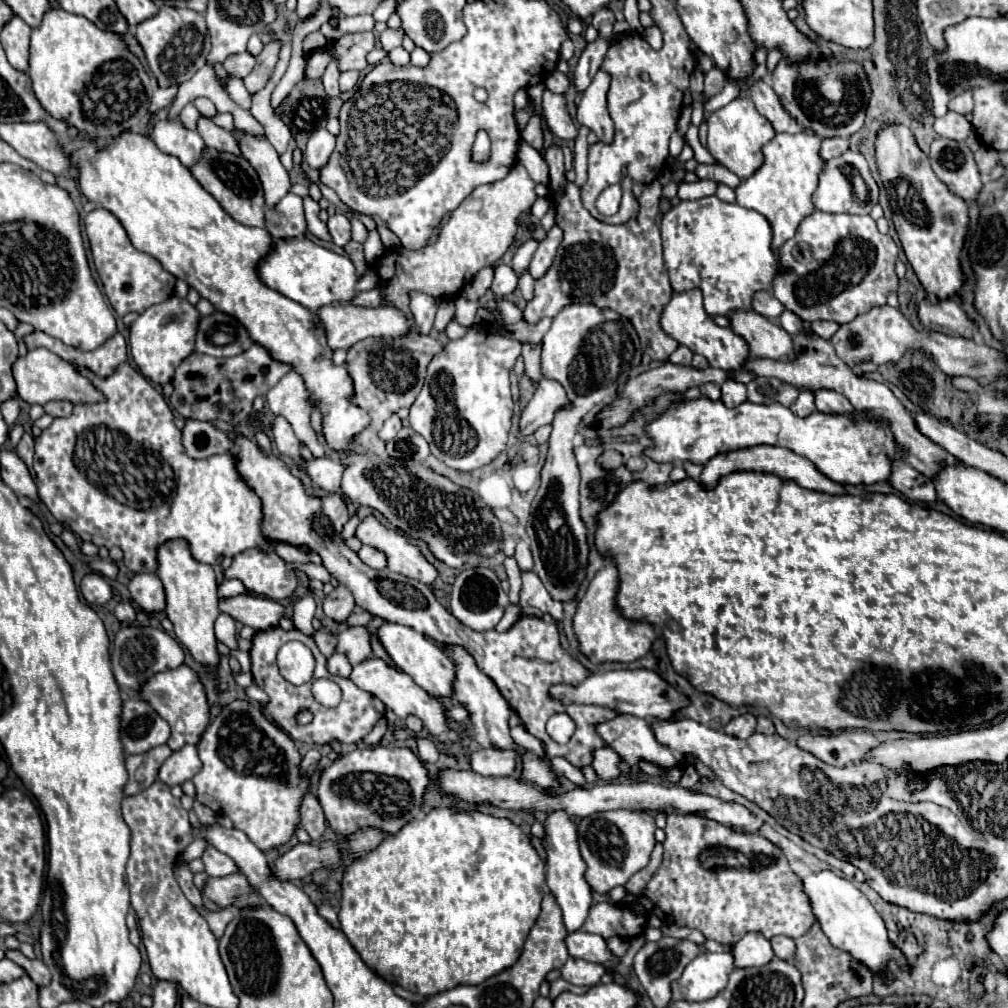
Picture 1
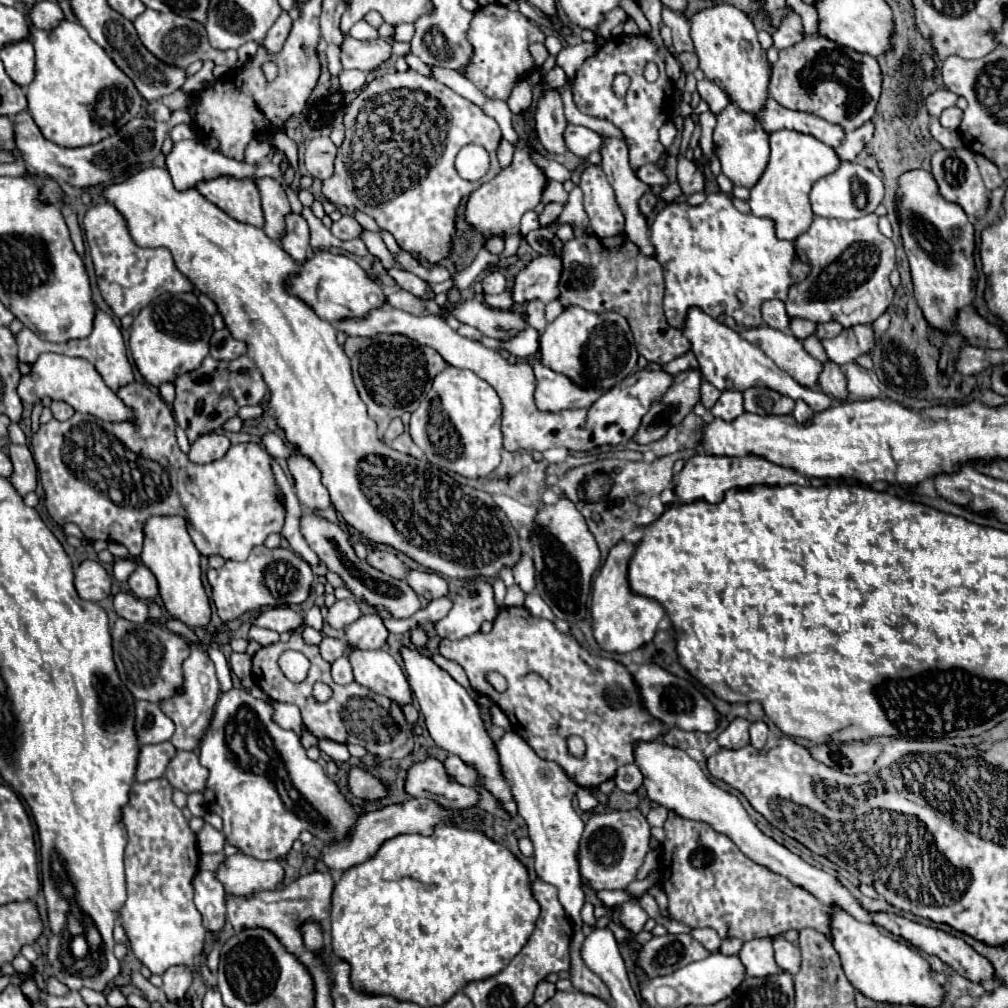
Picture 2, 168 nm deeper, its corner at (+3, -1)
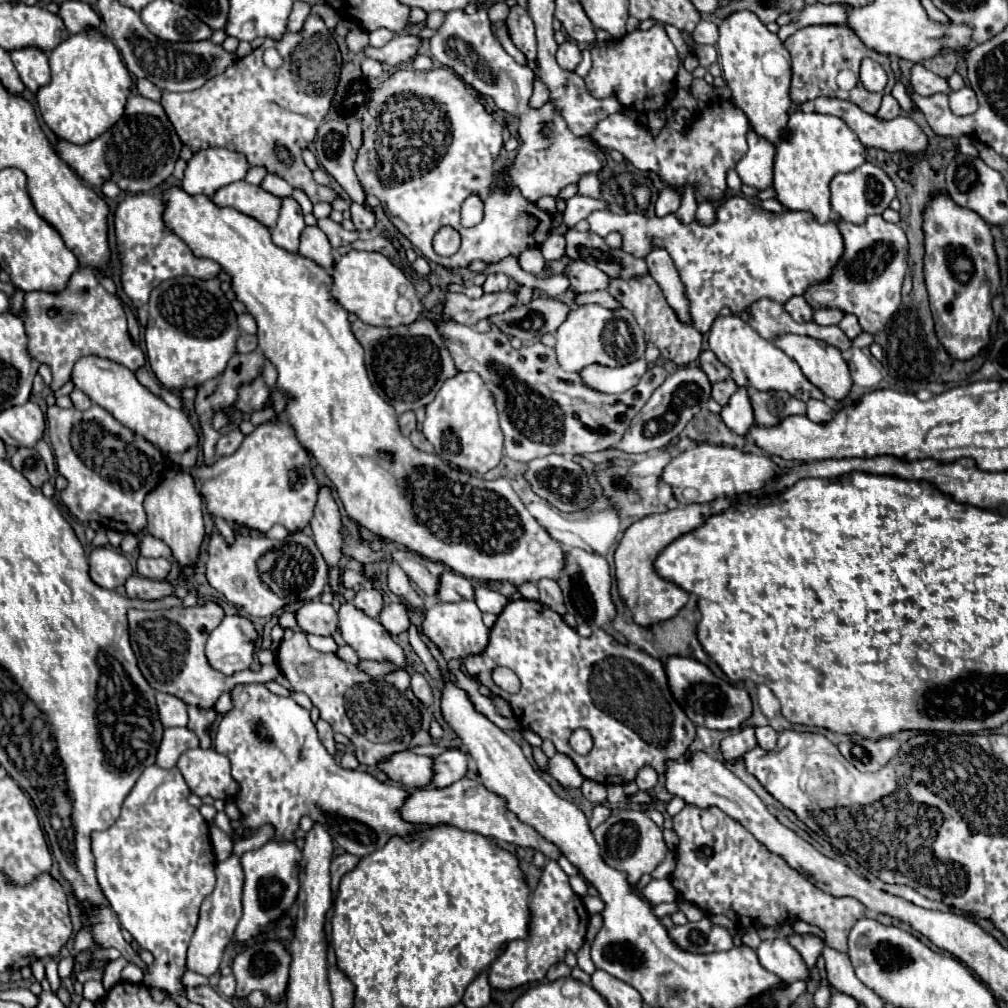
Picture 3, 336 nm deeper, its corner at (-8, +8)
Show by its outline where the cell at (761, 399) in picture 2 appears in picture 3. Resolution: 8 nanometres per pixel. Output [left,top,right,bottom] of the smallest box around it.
[747,388,805,426]

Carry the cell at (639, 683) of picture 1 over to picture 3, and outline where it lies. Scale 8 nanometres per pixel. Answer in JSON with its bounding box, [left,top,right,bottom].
[665,656,751,730]

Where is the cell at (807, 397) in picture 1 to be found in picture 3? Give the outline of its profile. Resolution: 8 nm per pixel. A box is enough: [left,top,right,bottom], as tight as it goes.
[807,400,833,422]

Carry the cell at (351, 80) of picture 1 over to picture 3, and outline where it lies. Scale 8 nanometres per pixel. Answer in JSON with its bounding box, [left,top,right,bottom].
[361,58,383,78]

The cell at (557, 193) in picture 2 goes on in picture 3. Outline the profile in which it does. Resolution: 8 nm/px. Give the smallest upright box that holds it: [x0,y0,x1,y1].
[563,194,607,228]

